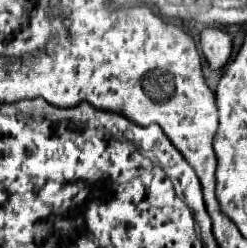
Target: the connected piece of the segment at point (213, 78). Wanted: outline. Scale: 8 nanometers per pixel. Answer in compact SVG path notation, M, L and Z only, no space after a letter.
M201 55L201 58L202 58L202 67L203 67L203 73L205 76L205 80L209 88L211 88L211 90L213 90L213 92L215 93L217 84L219 82L219 78L221 75L221 71L212 71L210 68L208 68L208 65L204 61L202 55Z

